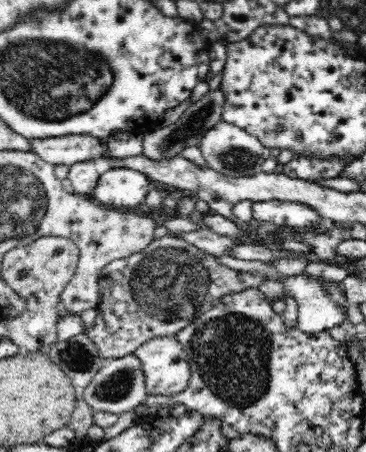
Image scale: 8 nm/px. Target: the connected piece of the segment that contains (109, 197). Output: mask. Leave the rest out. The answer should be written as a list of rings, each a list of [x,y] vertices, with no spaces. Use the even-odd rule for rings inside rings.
[[[114,168],[103,173],[93,192],[104,206],[127,210],[145,201],[150,191],[145,173],[130,168]]]

